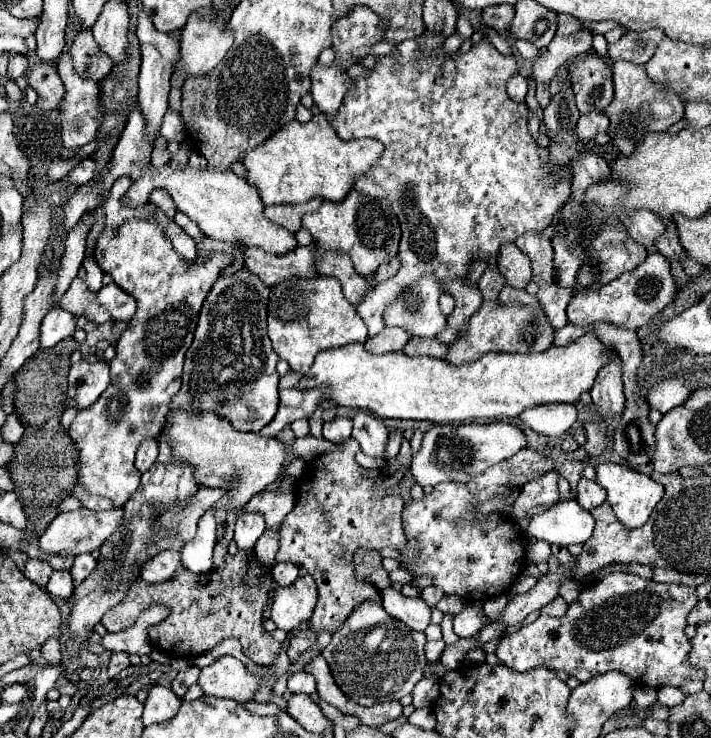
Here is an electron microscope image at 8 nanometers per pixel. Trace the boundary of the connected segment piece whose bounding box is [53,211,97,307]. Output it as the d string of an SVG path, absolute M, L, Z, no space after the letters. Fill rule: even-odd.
M87 211L67 235L65 253L63 253L61 269L59 269L59 277L57 277L57 289L53 293L53 307L59 303L63 293L69 289L71 281L77 277L77 271L79 271L83 259L85 259L87 233L95 225L95 221L97 221L97 213L95 211Z

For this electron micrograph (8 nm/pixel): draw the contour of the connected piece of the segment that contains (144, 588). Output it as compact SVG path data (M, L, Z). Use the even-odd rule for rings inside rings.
M239 551L237 555L227 555L225 559L225 567L223 569L211 569L209 573L203 573L203 575L195 575L187 569L179 569L177 575L171 579L171 581L165 581L165 583L145 583L141 581L139 577L133 581L133 585L129 587L129 593L125 595L125 599L111 607L101 623L107 627L109 633L117 633L117 631L123 631L127 627L131 627L135 623L135 619L139 617L139 613L143 609L147 609L149 605L153 603L159 603L159 605L165 605L169 607L169 615L157 623L157 625L151 625L149 627L149 639L153 641L153 645L157 649L161 649L163 653L171 655L171 657L197 657L197 655L203 655L205 651L213 649L217 643L221 643L223 639L227 637L235 637L239 639L241 647L243 647L243 653L247 657L251 657L255 663L261 663L261 665L269 665L273 663L273 659L277 657L277 651L275 651L275 645L281 647L279 643L273 641L271 633L267 633L263 629L263 607L267 605L269 601L269 593L271 593L271 571L261 565L253 553L245 553L245 551Z

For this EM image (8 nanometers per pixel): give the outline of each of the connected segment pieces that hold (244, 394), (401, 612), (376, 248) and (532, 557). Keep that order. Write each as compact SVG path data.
M245 267L237 269L229 277L219 277L215 281L213 289L205 297L205 305L201 307L195 337L185 357L183 385L169 405L171 411L177 409L183 409L187 413L213 411L223 419L229 419L229 423L237 431L259 431L267 423L271 423L279 407L279 375L275 371L279 357L273 351L271 341L267 337L269 297L271 297L271 287L265 287L263 281L255 273L249 273L249 269Z
M393 587L383 589L381 597L383 597L385 611L391 617L403 621L409 629L413 629L413 631L425 631L427 625L431 623L431 609L427 607L427 603L421 597L415 597L415 599L403 597Z
M353 189L345 201L329 203L323 201L317 213L303 217L303 227L311 233L317 245L331 249L335 253L347 253L359 275L373 275L377 267L397 255L397 245L401 237L397 215L387 201L369 199L357 189Z
M537 541L537 543L531 547L531 551L527 553L527 559L529 559L531 563L541 563L541 561L547 561L549 555L551 555L551 545L549 545L547 541Z

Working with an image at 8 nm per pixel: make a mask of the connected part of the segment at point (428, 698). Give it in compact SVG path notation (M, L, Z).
M421 679L413 689L413 705L429 707L439 697L439 679Z

